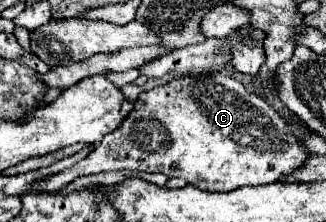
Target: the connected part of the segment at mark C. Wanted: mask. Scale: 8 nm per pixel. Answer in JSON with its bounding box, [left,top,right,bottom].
[28,74,308,192]

